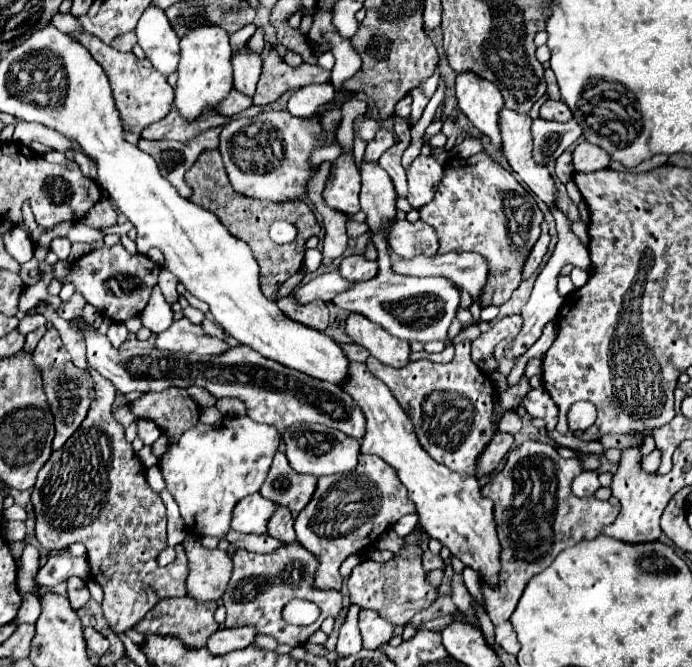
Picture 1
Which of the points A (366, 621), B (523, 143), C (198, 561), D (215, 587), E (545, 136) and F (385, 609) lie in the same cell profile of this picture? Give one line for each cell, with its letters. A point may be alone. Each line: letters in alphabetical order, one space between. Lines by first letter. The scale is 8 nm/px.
A
B
C D
E
F

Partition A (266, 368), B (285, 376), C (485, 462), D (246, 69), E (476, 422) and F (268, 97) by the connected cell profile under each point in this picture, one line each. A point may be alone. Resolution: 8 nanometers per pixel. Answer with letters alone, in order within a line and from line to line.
A B
C
D
E
F

